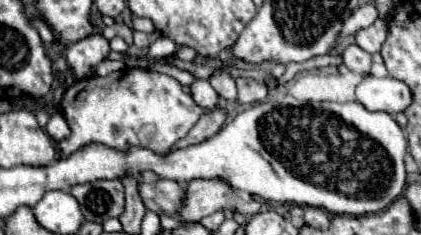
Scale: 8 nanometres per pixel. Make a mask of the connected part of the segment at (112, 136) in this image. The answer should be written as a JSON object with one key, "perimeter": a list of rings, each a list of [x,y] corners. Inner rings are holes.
{"perimeter":[[[126,67],[106,77],[94,75],[70,85],[60,101],[60,113],[72,131],[60,141],[60,151],[64,157],[70,157],[76,149],[90,143],[102,143],[110,149],[132,149],[132,145],[140,145],[154,153],[168,153],[178,139],[188,135],[206,109],[196,105],[174,77]]]}

